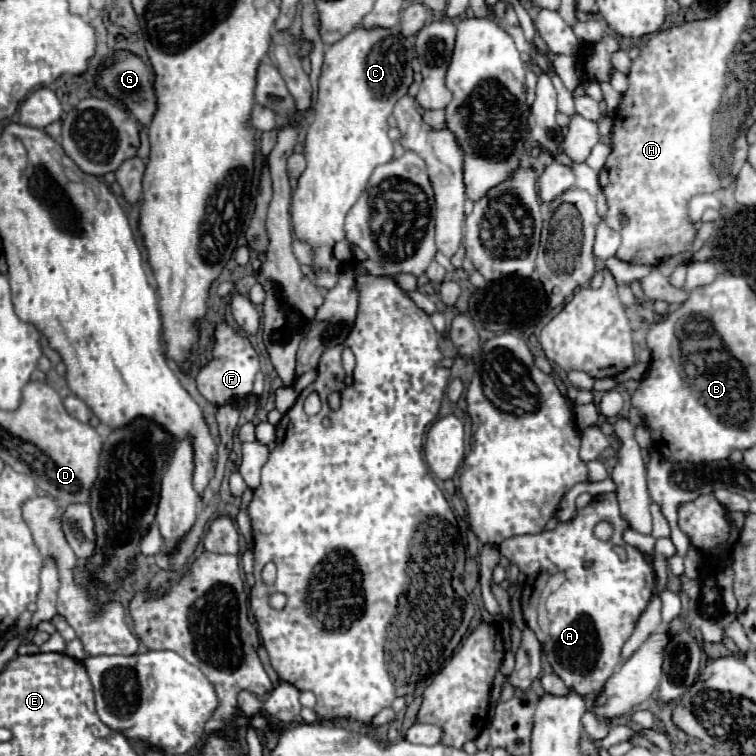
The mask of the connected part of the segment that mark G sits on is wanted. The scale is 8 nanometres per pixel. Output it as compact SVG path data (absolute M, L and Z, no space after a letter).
M116 52L116 62L102 70L96 82L106 88L112 98L118 98L120 104L132 112L142 126L150 124L156 110L156 98L152 68L148 62L128 52Z

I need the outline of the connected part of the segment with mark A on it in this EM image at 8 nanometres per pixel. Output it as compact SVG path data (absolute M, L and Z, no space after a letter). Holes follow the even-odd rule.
M608 494L596 496L586 508L578 510L574 520L560 522L554 530L512 536L500 544L500 554L526 574L522 590L526 626L532 628L542 642L552 670L580 696L600 690L612 676L614 668L620 664L620 648L634 632L656 588L652 564L640 550L622 540L622 532L628 528L630 524L620 514L616 494ZM598 522L612 524L614 534L610 540L596 538L594 526ZM614 546L626 550L626 562L618 560L612 552ZM556 572L564 572L566 580L558 590L544 596L546 582Z

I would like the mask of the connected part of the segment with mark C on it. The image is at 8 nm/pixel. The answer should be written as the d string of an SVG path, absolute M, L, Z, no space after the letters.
M400 26L394 28L356 28L342 40L334 42L324 56L322 74L318 80L318 102L316 114L306 134L304 156L308 168L298 178L298 186L292 192L292 228L298 240L306 242L312 250L314 268L318 272L340 274L342 262L334 258L334 244L342 240L344 218L348 210L358 202L372 170L384 162L390 162L394 156L394 144L388 138L388 116L394 110L394 104L408 92L412 84L412 58L414 46L412 38L404 38Z

